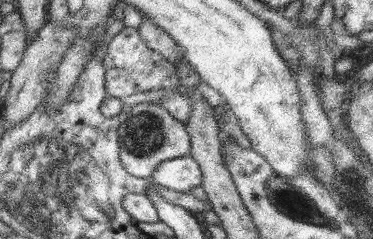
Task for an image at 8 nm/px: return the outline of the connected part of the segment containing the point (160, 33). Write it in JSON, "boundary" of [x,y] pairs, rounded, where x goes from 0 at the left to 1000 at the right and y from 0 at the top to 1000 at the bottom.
{"boundary":[[[391,67],[370,117],[378,159],[408,213],[424,218],[458,268],[472,268],[483,243],[493,243],[488,201],[432,113],[416,109],[408,84]]]}

